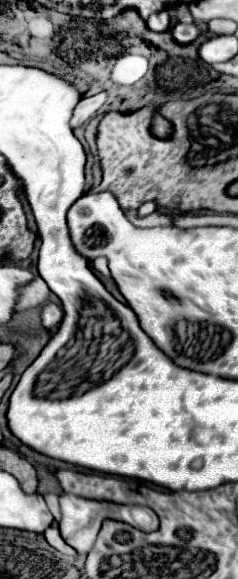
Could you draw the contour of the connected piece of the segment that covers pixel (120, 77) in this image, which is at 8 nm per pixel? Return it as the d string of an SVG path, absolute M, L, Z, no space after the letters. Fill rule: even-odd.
M122 55L116 59L112 67L110 81L118 87L134 85L138 79L144 77L146 71L148 71L148 61L142 55Z

